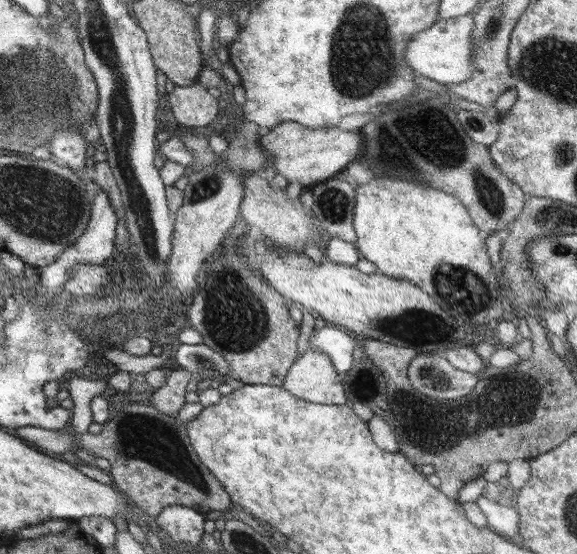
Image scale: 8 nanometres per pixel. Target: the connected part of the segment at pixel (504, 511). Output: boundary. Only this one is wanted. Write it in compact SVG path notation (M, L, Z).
M482 494L475 499L475 503L483 513L488 529L493 530L498 535L502 533L505 535L504 537L518 534L519 515L513 504L508 504L504 500L493 502Z

